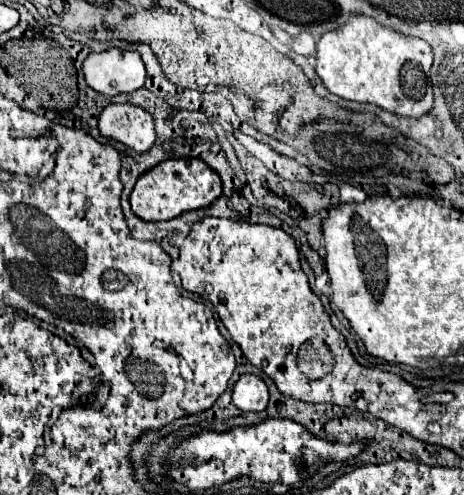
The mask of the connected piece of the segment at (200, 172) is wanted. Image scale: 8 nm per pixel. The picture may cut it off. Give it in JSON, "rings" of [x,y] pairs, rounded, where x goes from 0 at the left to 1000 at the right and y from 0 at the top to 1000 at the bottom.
{"rings":[[[427,319],[358,323],[297,360],[280,392],[280,412],[284,412],[284,428],[297,440],[315,448],[349,448],[349,444],[371,444],[409,424],[448,420],[474,392],[478,392],[474,356]]]}

